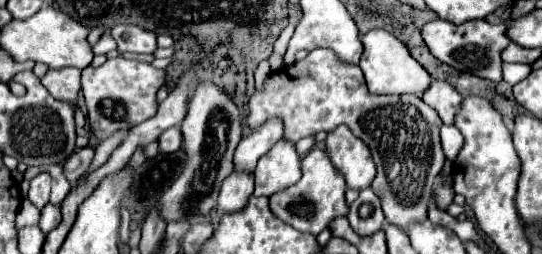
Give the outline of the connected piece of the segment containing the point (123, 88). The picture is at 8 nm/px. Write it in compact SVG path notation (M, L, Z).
M108 59L102 67L86 67L82 71L82 93L88 107L90 129L98 139L110 137L114 131L138 125L156 115L158 103L156 93L164 85L166 73L162 69L154 69L148 63L140 63L134 59Z

